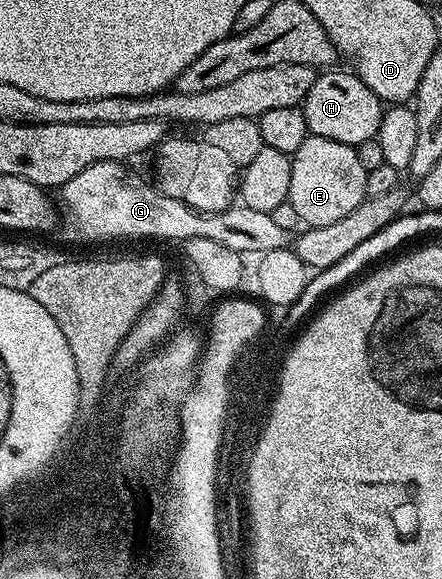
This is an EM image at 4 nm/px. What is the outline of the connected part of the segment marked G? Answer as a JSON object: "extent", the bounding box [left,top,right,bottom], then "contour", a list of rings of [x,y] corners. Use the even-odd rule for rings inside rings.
{"extent":[60,162,290,256],"contour":[[[120,162],[91,164],[83,168],[79,176],[71,176],[71,180],[67,180],[67,184],[60,187],[61,202],[83,233],[90,234],[93,238],[170,238],[178,244],[184,244],[189,238],[206,238],[215,240],[216,243],[223,244],[223,248],[231,248],[242,256],[260,256],[290,245],[290,231],[278,228],[267,212],[255,212],[255,208],[247,208],[244,204],[232,204],[223,211],[205,213],[162,194],[152,181],[144,182],[127,167],[128,165]]]}

